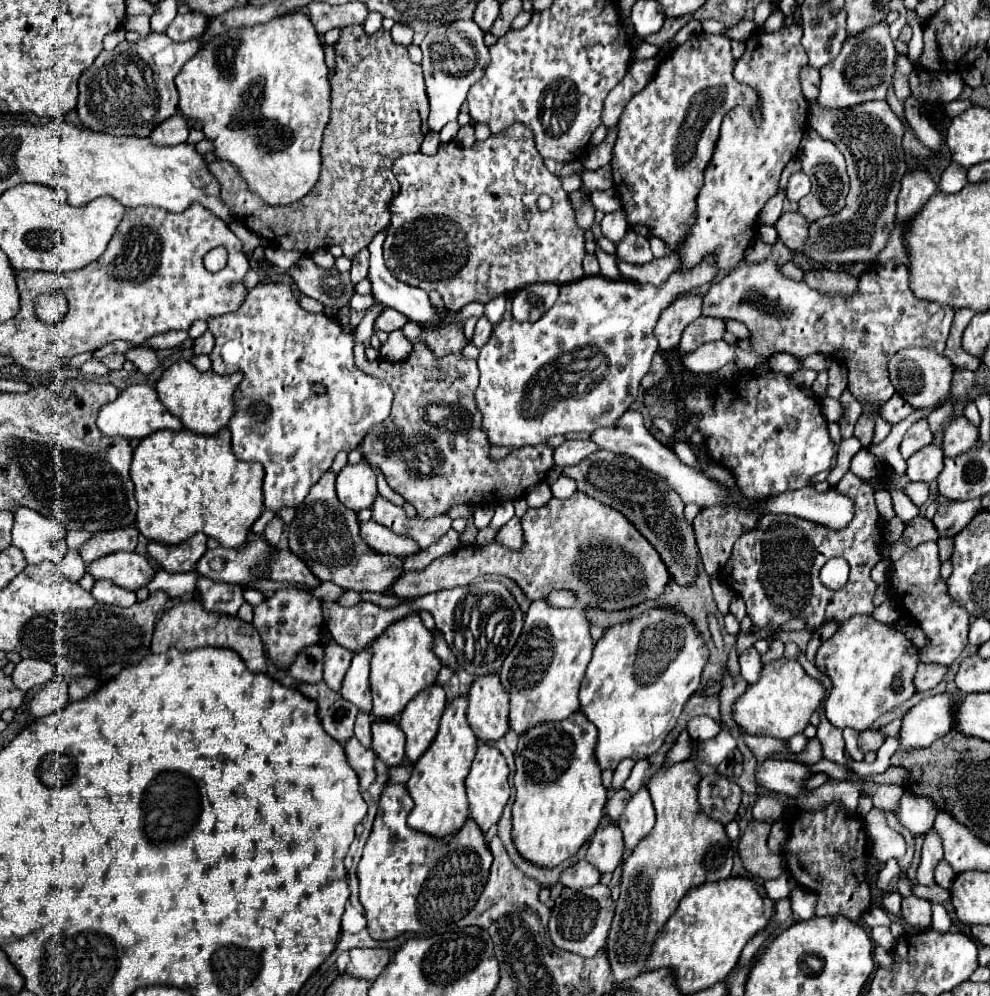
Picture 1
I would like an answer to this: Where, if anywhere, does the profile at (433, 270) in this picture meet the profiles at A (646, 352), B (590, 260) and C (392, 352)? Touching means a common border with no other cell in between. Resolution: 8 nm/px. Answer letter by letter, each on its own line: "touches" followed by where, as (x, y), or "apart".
A: touches (574, 280)
B: touches (582, 264)
C: apart

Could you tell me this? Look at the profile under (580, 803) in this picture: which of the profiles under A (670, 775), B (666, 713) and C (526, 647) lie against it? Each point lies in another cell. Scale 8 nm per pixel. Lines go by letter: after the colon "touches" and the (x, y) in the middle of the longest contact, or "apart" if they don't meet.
A: apart
B: touches (596, 738)
C: touches (549, 722)

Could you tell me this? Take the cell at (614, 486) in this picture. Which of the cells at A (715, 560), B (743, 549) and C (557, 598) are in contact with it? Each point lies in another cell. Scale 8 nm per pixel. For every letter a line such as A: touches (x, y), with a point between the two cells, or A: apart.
A: touches (696, 539)
B: apart
C: apart

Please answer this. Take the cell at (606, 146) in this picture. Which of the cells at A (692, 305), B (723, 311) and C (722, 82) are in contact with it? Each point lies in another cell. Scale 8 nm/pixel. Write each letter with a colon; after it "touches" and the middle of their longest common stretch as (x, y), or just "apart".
A: apart
B: apart
C: touches (614, 144)

